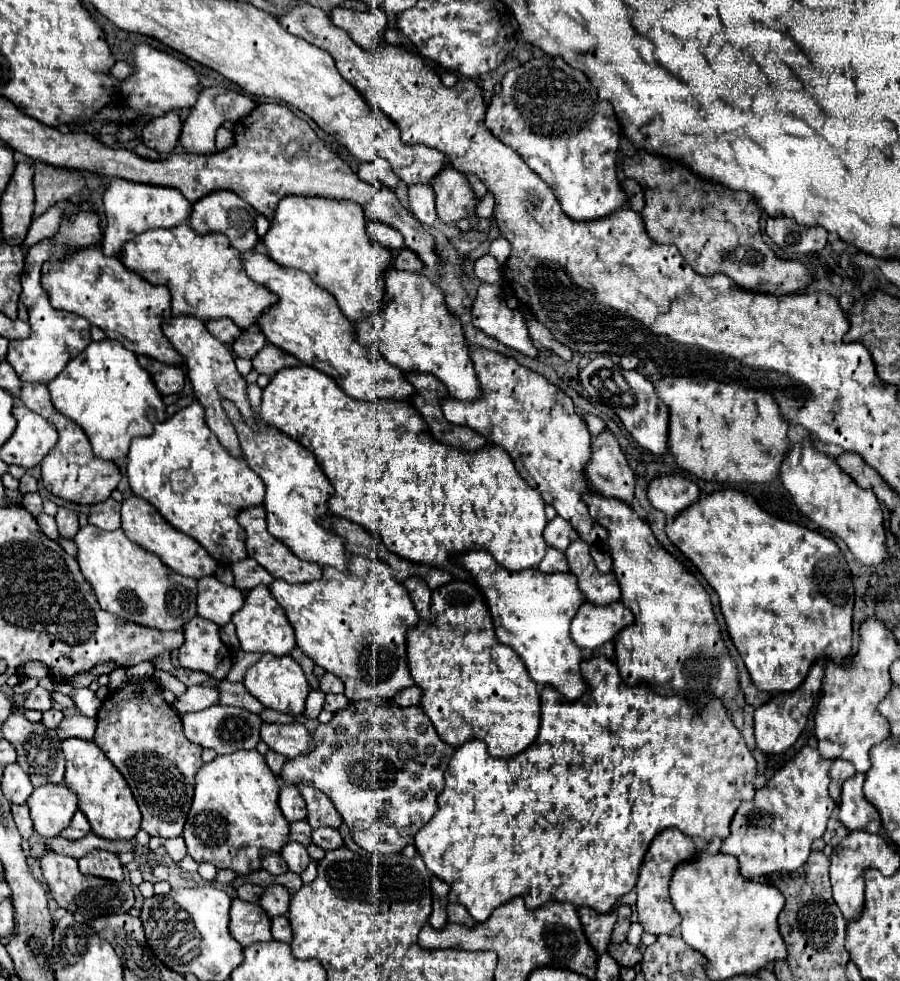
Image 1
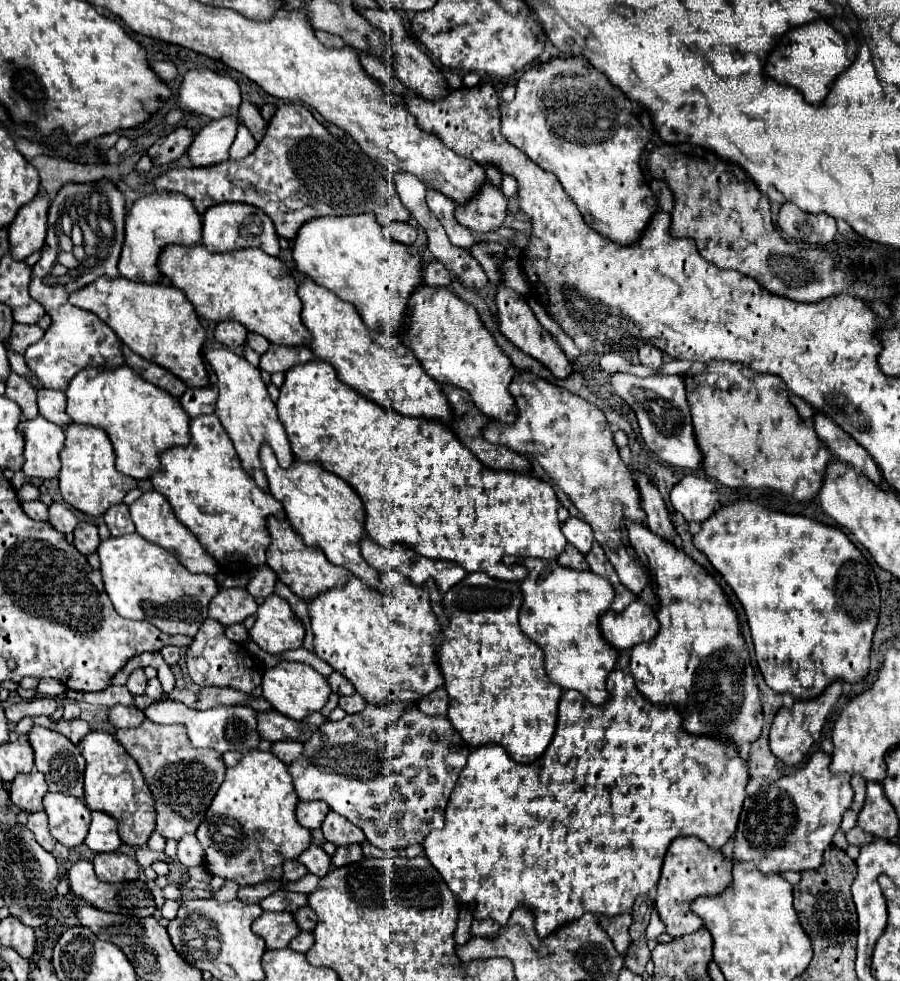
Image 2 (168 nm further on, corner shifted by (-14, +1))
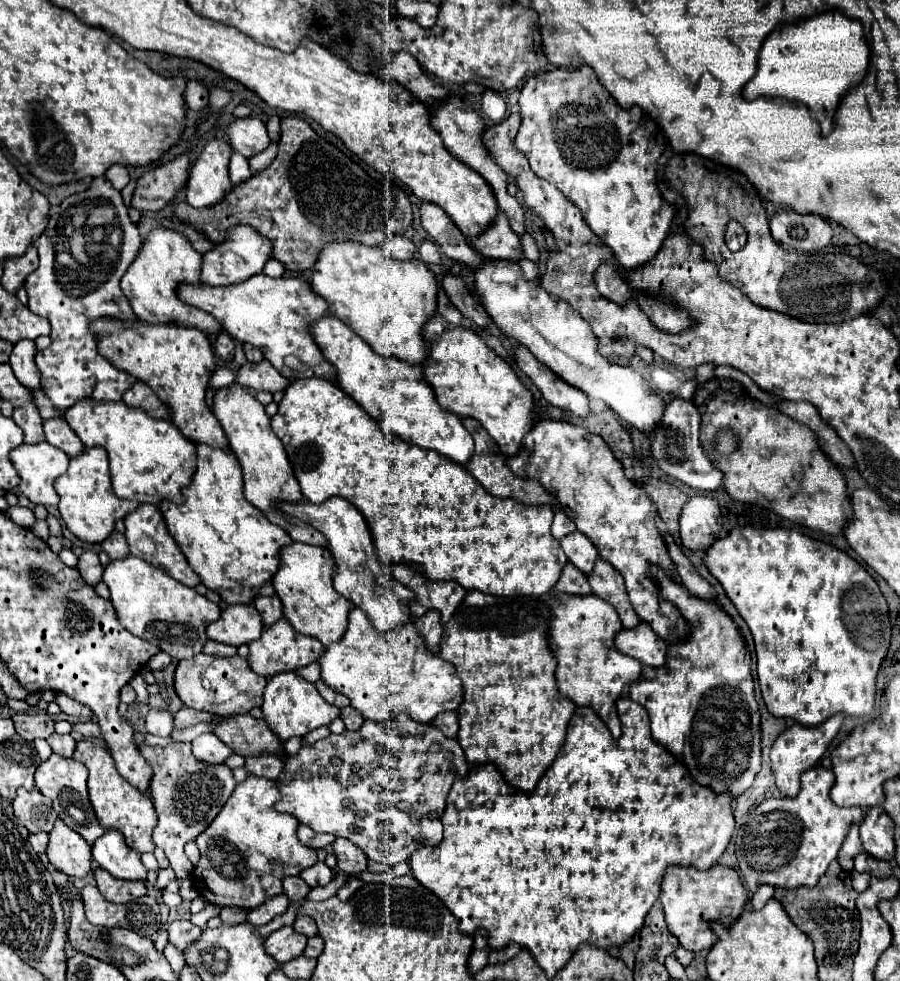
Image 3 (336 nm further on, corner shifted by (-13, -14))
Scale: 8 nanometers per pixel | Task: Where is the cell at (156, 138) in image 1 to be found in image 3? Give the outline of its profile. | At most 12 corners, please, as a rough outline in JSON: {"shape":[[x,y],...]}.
{"shape":[[189,157],[143,173],[131,205],[163,209],[185,185]]}

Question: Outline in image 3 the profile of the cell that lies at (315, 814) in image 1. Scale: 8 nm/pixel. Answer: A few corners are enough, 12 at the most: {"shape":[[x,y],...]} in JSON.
{"shape":[[335,839],[333,855],[343,873],[365,871],[367,857],[349,839]]}

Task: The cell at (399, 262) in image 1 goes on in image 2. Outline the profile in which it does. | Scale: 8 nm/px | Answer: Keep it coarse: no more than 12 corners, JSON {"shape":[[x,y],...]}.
{"shape":[[442,262],[424,264],[428,286],[452,286],[452,276]]}

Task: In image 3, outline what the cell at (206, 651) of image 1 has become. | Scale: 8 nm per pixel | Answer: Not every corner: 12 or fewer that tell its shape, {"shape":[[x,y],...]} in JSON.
{"shape":[[197,653],[179,661],[187,707],[241,715],[267,679],[247,659]]}

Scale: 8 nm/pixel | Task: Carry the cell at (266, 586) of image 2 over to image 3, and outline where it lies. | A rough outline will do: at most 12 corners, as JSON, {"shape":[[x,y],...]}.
{"shape":[[277,595],[253,601],[267,627],[283,617]]}

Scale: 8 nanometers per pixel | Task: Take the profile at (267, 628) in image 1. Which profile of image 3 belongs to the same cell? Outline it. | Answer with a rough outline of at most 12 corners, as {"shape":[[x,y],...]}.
{"shape":[[285,617],[249,643],[265,677],[317,661],[323,645]]}

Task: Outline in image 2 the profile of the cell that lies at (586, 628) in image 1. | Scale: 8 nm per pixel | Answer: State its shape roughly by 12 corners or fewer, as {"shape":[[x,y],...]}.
{"shape":[[636,600],[608,610],[600,628],[608,644],[630,650],[658,634],[650,606]]}

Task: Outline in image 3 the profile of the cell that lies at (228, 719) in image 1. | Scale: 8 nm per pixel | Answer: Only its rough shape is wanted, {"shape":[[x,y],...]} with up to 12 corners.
{"shape":[[217,735],[193,739],[193,755],[205,763],[225,763],[233,753]]}

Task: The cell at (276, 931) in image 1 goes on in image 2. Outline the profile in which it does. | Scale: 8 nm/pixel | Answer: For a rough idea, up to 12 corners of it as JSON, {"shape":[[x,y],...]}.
{"shape":[[300,932],[290,942],[294,952],[306,954],[314,944],[310,932]]}

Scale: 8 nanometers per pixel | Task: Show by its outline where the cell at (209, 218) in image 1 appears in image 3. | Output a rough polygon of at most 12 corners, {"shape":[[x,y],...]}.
{"shape":[[233,225],[203,255],[201,281],[229,285],[261,273],[273,243]]}

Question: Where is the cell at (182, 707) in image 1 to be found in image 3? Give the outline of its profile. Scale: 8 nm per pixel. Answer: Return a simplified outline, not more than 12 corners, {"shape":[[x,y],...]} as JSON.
{"shape":[[151,709],[145,717],[149,733],[169,737],[175,713]]}

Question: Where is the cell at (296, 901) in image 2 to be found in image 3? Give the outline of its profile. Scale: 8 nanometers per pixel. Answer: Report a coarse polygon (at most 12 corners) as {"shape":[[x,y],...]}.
{"shape":[[297,915],[293,929],[305,937],[317,935],[317,925]]}

